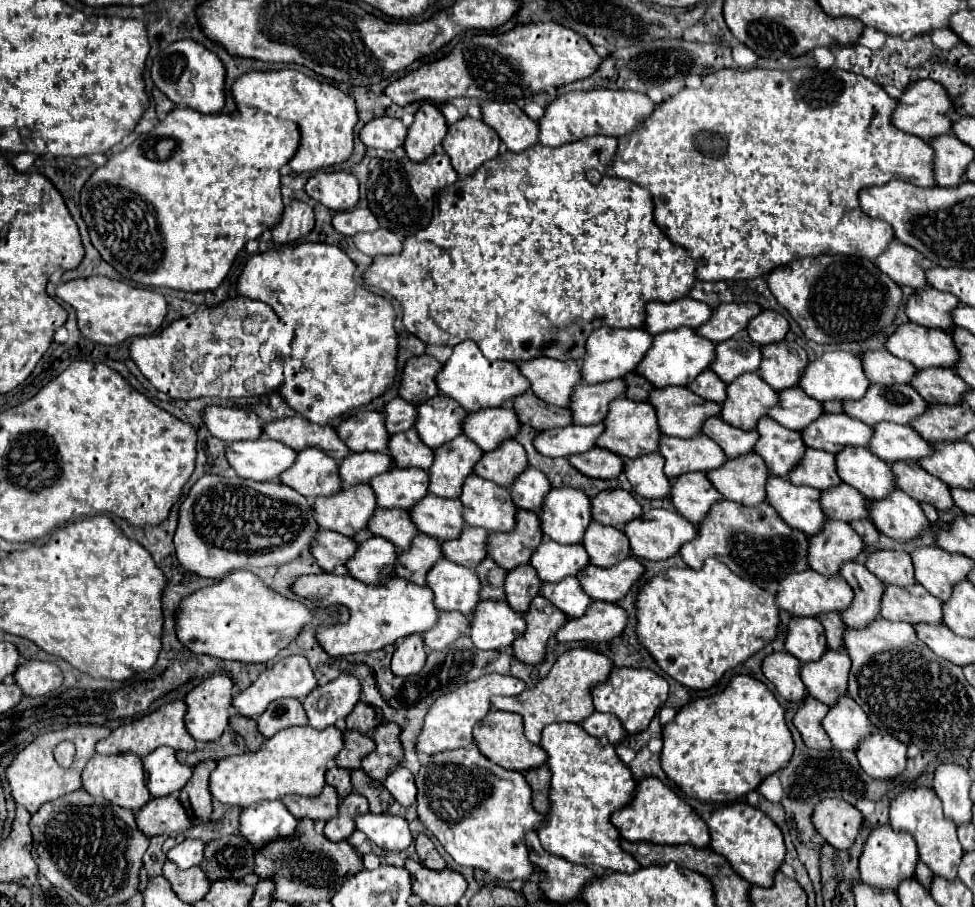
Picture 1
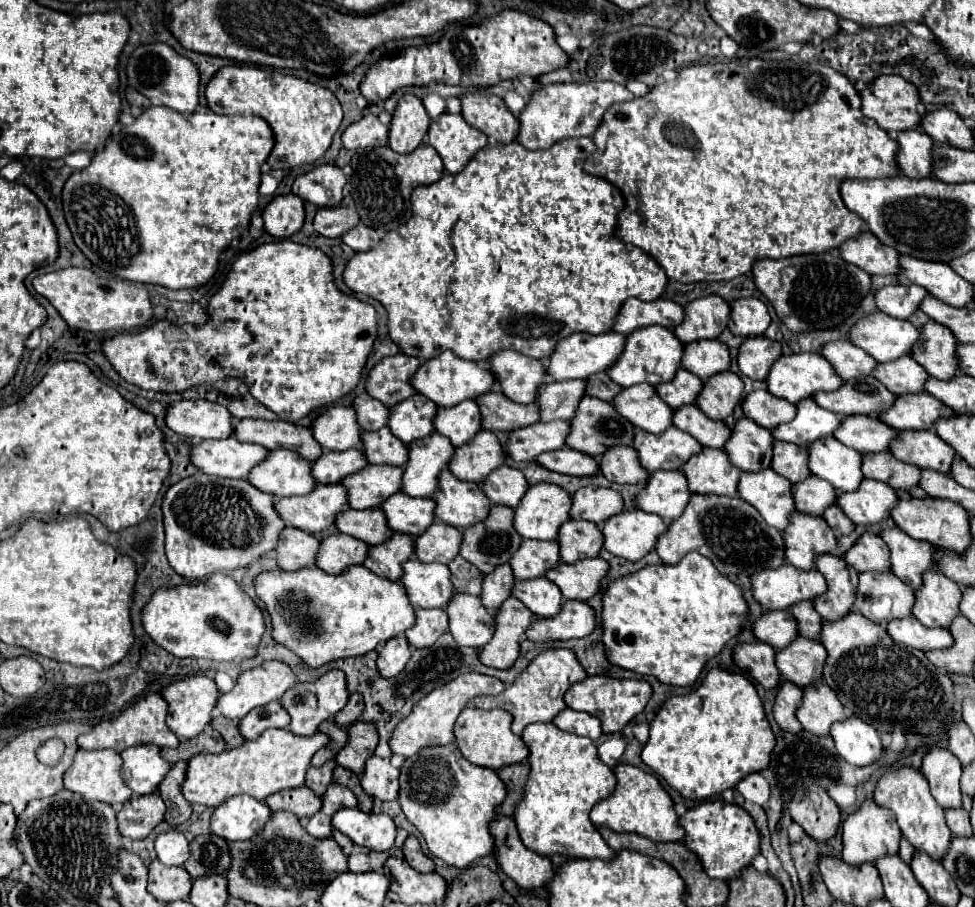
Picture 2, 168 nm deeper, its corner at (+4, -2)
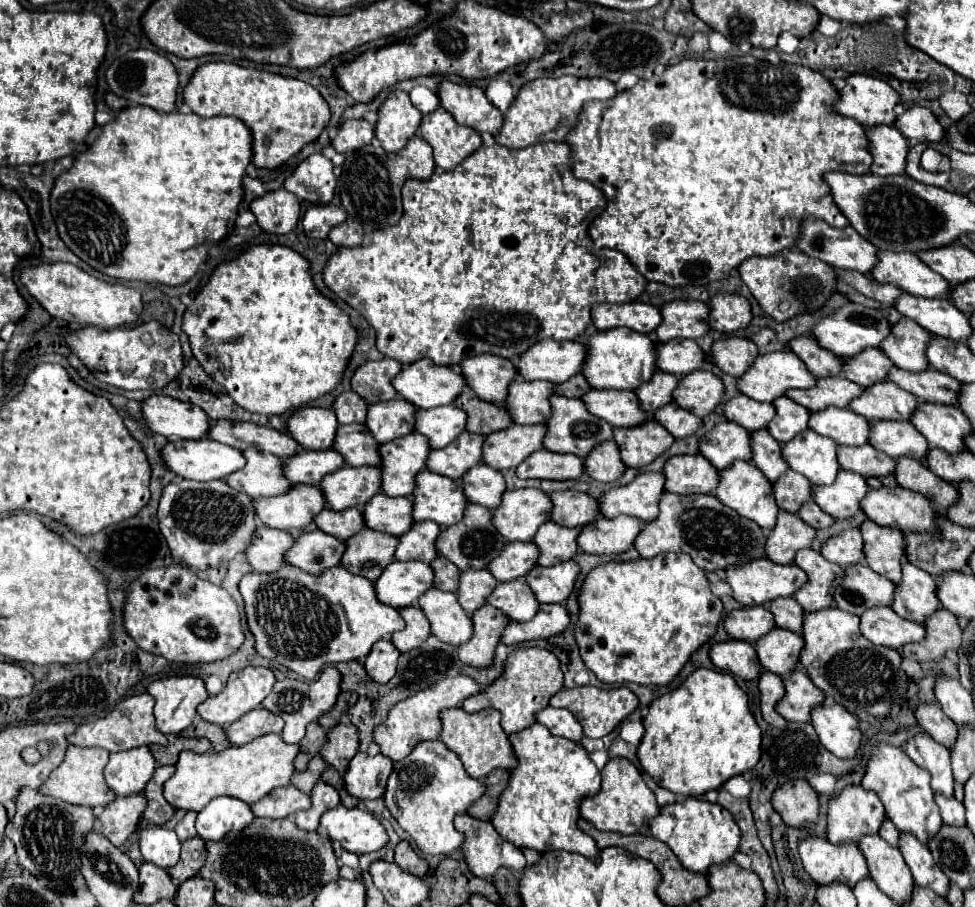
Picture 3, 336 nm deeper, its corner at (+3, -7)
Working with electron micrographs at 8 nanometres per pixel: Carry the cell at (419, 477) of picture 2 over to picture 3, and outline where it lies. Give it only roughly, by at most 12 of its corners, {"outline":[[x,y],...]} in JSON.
{"outline":[[412,432],[382,444],[382,492],[412,496],[428,438]]}

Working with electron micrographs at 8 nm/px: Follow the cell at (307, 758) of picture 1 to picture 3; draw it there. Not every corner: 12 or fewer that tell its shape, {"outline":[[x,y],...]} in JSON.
{"outline":[[278,734],[222,752],[182,750],[164,782],[174,808],[256,804],[288,786],[298,744]]}

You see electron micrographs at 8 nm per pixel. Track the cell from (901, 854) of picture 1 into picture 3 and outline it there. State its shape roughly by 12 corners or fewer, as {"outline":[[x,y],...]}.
{"outline":[[846,786],[828,802],[830,842],[878,834],[886,818],[876,794]]}

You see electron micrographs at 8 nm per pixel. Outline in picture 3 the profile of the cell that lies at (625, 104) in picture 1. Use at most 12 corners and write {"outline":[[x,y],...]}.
{"outline":[[536,78],[504,114],[506,148],[564,142],[606,78]]}

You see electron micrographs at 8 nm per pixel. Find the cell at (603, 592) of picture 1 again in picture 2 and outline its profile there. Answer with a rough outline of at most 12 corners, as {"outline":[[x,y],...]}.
{"outline":[[601,557],[563,563],[545,577],[565,599],[601,591],[609,563]]}

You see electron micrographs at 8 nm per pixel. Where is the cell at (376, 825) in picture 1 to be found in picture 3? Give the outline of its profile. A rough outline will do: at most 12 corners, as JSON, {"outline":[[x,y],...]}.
{"outline":[[364,808],[326,810],[320,826],[354,854],[388,842],[384,826]]}

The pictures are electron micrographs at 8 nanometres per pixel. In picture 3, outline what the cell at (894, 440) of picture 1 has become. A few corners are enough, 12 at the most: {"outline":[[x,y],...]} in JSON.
{"outline":[[838,406],[812,412],[810,430],[836,444],[862,446],[866,418]]}

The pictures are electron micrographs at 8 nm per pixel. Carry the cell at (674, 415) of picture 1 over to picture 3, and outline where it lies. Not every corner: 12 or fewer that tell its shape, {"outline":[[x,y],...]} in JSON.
{"outline":[[590,390],[580,400],[616,428],[648,418],[632,390]]}

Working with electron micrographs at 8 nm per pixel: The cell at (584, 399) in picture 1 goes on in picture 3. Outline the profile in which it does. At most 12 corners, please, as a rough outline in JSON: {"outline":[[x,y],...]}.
{"outline":[[516,380],[504,408],[516,424],[550,416],[552,382]]}

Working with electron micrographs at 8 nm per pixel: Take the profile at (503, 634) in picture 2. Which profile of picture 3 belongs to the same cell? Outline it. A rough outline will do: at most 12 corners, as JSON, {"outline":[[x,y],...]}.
{"outline":[[494,606],[472,614],[472,642],[458,646],[468,666],[488,666],[506,626]]}

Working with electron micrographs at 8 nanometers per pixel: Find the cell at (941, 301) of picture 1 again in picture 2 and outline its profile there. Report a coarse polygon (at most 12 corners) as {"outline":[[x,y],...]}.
{"outline":[[889,285],[875,291],[877,307],[899,319],[921,311],[927,289]]}

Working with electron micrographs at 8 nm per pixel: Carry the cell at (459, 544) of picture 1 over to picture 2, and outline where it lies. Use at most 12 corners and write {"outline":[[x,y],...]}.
{"outline":[[435,521],[415,539],[415,557],[451,563],[461,531]]}

